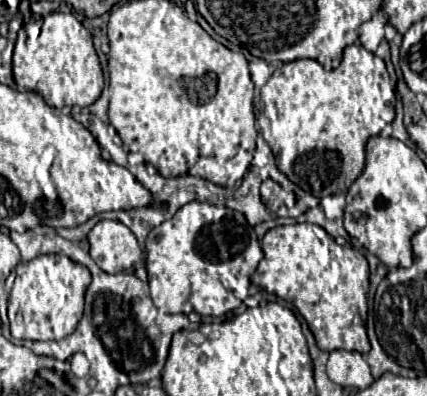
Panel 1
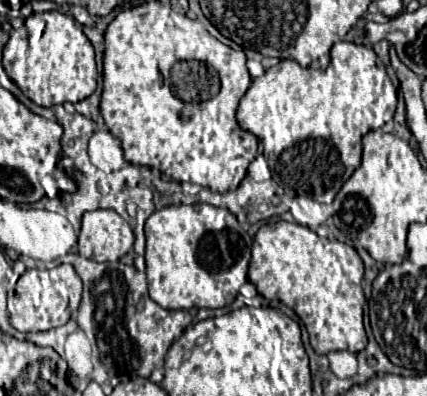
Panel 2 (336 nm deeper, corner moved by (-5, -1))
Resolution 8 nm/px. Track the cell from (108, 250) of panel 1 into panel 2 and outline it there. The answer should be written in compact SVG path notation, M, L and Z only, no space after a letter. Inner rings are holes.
M90 211L82 217L78 253L98 263L120 261L134 245L130 223L116 211Z

